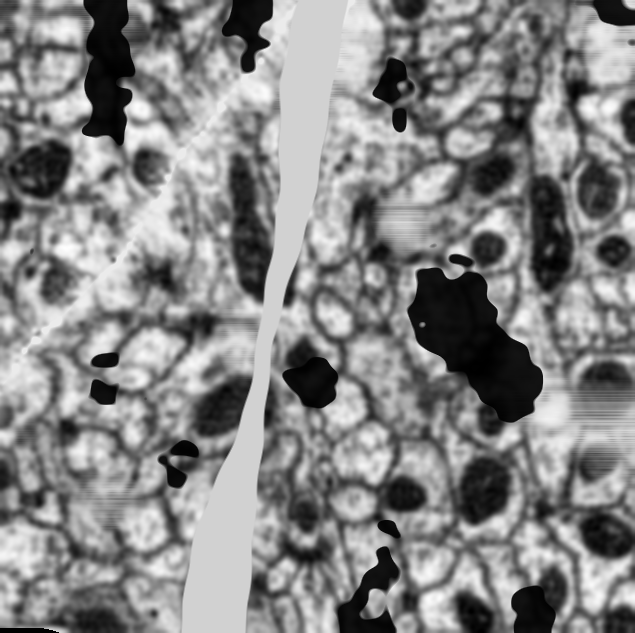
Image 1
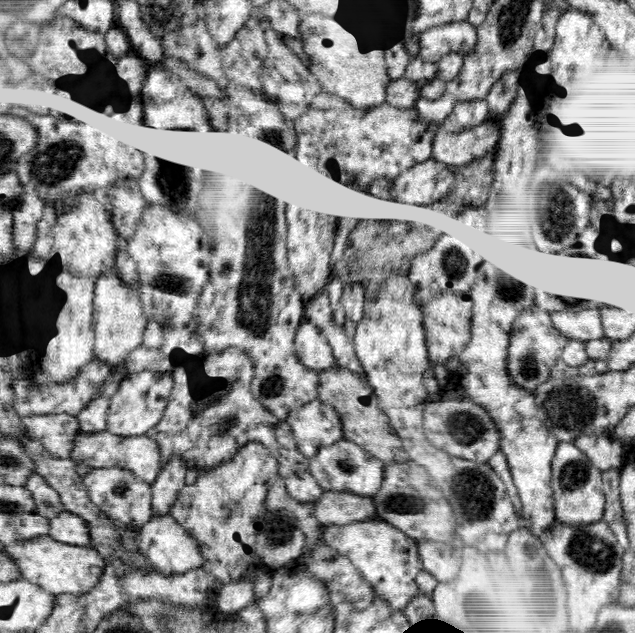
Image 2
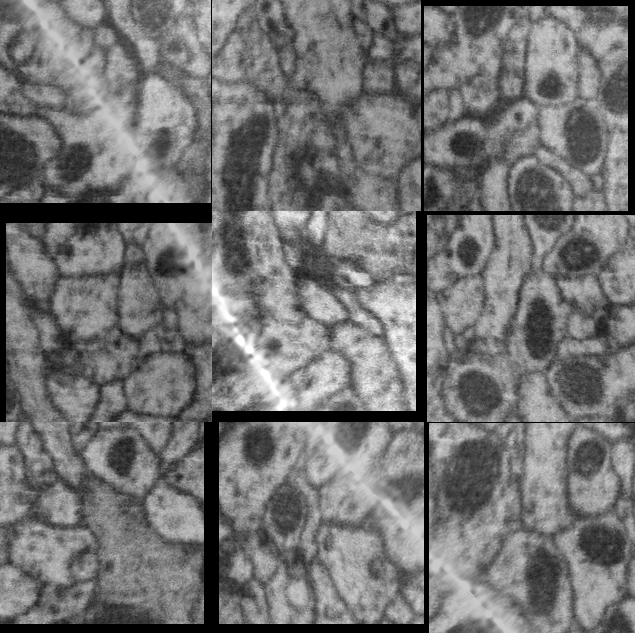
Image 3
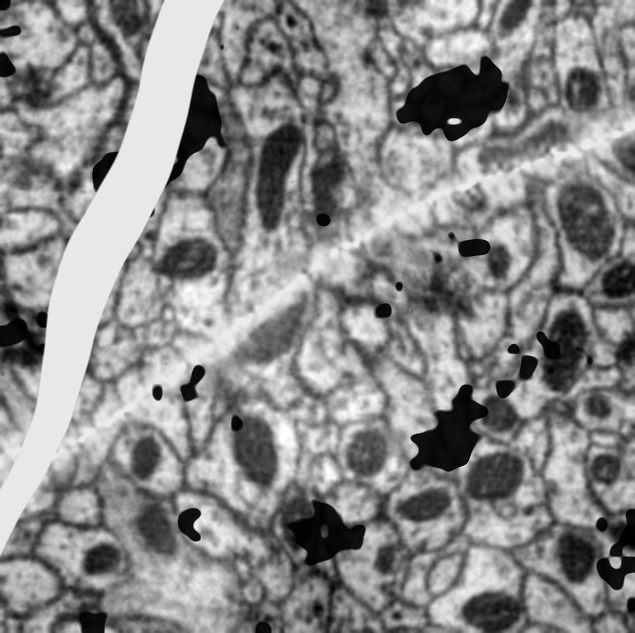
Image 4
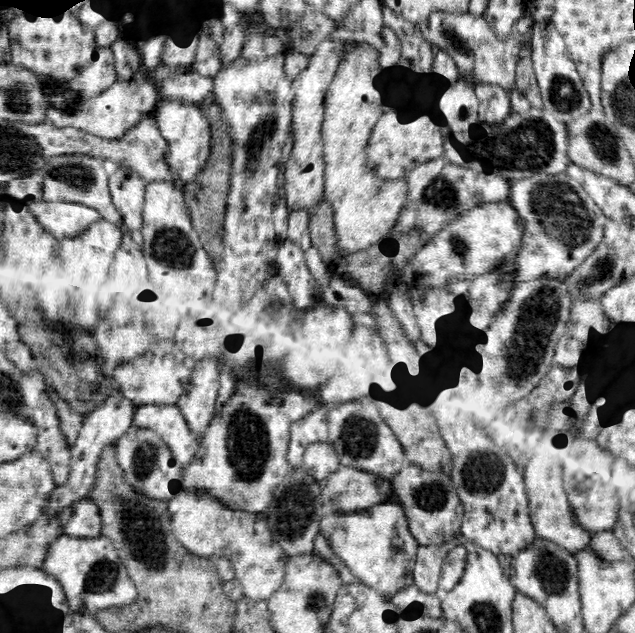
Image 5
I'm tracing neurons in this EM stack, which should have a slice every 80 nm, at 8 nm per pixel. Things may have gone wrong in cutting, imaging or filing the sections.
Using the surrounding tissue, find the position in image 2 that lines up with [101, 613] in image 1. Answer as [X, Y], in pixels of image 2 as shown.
[123, 632]

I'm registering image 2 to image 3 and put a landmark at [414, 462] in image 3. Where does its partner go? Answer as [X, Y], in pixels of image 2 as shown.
[417, 484]

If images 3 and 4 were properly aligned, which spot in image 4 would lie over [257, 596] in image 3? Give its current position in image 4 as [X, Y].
[274, 618]

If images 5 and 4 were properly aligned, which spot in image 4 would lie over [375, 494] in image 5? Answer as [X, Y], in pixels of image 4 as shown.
[372, 507]

